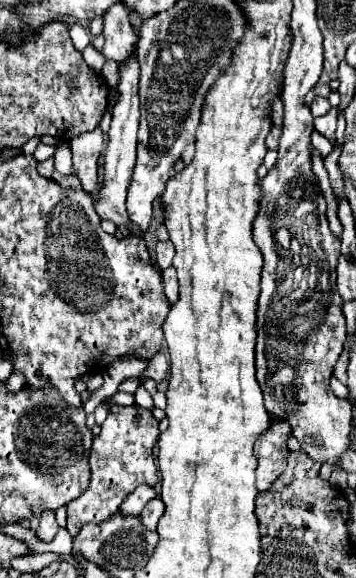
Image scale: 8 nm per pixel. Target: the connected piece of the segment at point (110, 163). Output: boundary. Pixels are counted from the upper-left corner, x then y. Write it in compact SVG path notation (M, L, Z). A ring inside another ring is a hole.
M133 53L127 59L127 65L119 65L121 81L119 81L119 101L113 105L113 119L109 127L109 143L107 153L103 161L103 183L99 189L99 195L95 199L95 211L101 219L109 219L115 225L127 225L127 209L125 209L125 197L127 187L131 183L131 171L135 167L135 147L137 147L137 127L139 127L139 95L137 95L137 83L139 83L139 63L137 55Z

